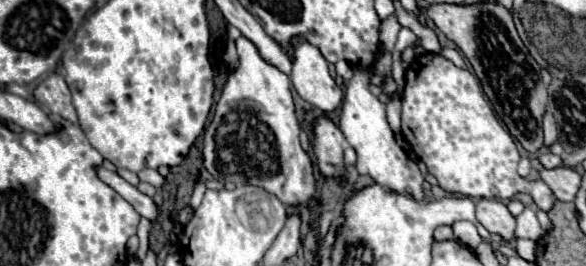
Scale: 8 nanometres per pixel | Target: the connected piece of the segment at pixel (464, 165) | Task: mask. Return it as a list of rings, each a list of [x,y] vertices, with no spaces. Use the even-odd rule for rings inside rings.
[[[423,53],[415,59],[405,77],[405,89],[401,95],[403,103],[403,135],[411,145],[413,153],[427,165],[427,171],[439,181],[439,185],[453,195],[465,195],[471,199],[513,199],[517,193],[529,193],[535,205],[543,211],[549,211],[555,203],[555,195],[551,189],[541,181],[523,179],[517,173],[517,161],[521,159],[519,149],[511,137],[511,133],[499,120],[493,111],[489,99],[483,95],[479,79],[467,69],[459,69],[449,59],[433,53]]]

